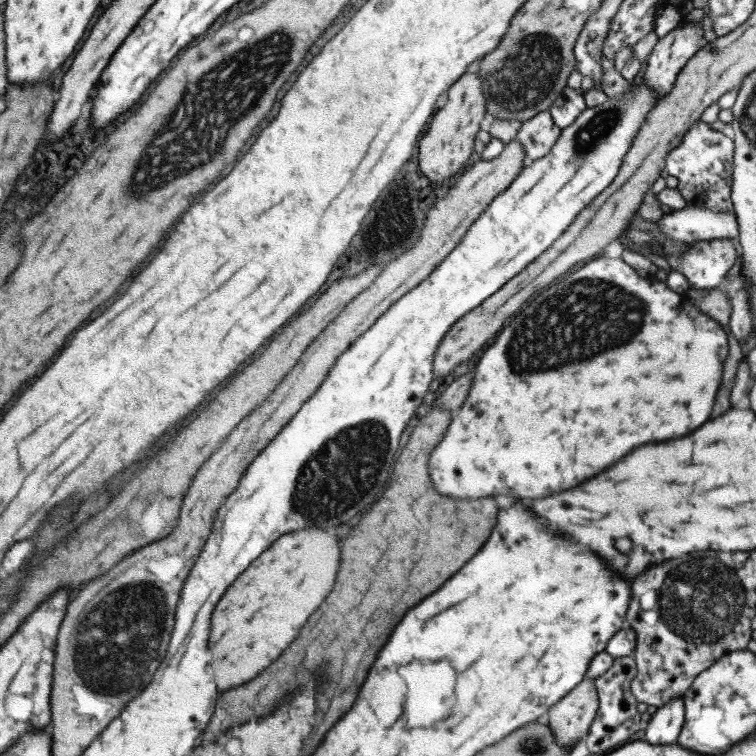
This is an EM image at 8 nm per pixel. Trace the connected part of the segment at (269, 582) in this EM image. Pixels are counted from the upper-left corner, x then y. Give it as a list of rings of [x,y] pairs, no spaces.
[[[309,528],[278,536],[247,565],[243,574],[239,574],[239,584],[237,579],[233,580],[225,594],[222,594],[223,598],[219,597],[209,624],[209,648],[213,650],[211,670],[217,692],[235,688],[255,678],[265,666],[269,666],[289,646],[289,642],[293,642],[309,615],[318,609],[329,594],[339,564],[339,546],[335,536],[329,536],[329,532],[333,534],[329,529]]]

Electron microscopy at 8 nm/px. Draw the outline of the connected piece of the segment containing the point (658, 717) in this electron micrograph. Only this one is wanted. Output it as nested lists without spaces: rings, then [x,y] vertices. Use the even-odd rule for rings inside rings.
[[[673,697],[664,705],[656,707],[643,729],[643,741],[651,744],[671,744],[678,737],[684,721],[682,697]]]

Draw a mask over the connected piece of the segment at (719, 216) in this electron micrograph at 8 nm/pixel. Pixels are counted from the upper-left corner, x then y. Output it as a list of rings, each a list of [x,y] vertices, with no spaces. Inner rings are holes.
[[[685,206],[682,209],[670,211],[665,210],[664,214],[656,220],[660,233],[669,240],[676,242],[693,243],[694,241],[706,241],[711,239],[731,239],[738,235],[737,221],[731,210],[713,210],[695,206]]]

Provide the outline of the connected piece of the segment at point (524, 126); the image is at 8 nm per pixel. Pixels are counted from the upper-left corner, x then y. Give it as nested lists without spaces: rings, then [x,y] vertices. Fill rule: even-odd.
[[[541,111],[520,124],[514,139],[523,145],[524,154],[534,161],[549,152],[559,133],[560,128],[552,122],[548,111]]]

